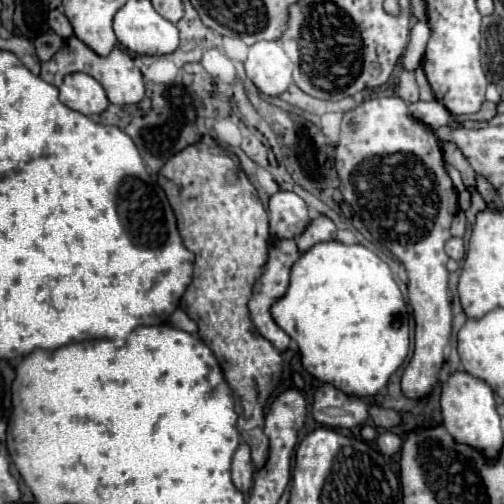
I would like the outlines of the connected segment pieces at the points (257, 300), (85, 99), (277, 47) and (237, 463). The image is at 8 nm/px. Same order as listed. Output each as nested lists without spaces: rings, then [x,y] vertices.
[[[275,238],[269,246],[269,258],[267,258],[267,264],[265,264],[265,270],[263,270],[263,276],[257,280],[255,288],[253,288],[253,298],[249,302],[249,310],[251,310],[251,320],[253,324],[257,326],[259,334],[263,338],[267,338],[277,350],[285,350],[289,346],[289,336],[275,324],[275,320],[271,318],[271,306],[275,300],[279,300],[281,296],[285,296],[287,288],[289,288],[289,272],[291,272],[291,266],[299,260],[299,248],[295,244],[295,240],[281,240],[281,238]]]
[[[85,72],[67,74],[59,86],[59,98],[65,106],[85,116],[101,114],[109,106],[103,86]]]
[[[261,40],[253,44],[245,60],[245,72],[265,96],[279,96],[287,86],[295,84],[291,77],[293,62],[289,62],[281,42]]]
[[[243,442],[239,444],[233,456],[233,484],[241,492],[249,492],[253,482],[253,462],[251,462],[251,448]]]

